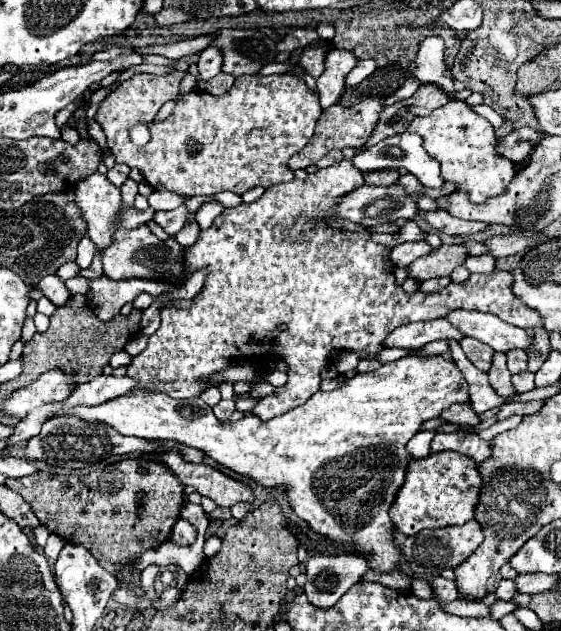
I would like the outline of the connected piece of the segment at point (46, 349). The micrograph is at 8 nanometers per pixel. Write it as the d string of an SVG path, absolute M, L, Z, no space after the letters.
M72 295L68 303L50 317L50 327L44 333L36 333L22 351L24 359L24 371L18 377L18 385L26 387L34 383L44 371L48 369L62 369L64 373L74 373L80 377L96 377L104 371L104 367L110 363L110 355L116 351L122 351L124 345L138 335L140 331L140 311L132 311L128 317L116 315L110 323L102 323L100 319L94 319L90 311L86 311L86 303L82 295Z

